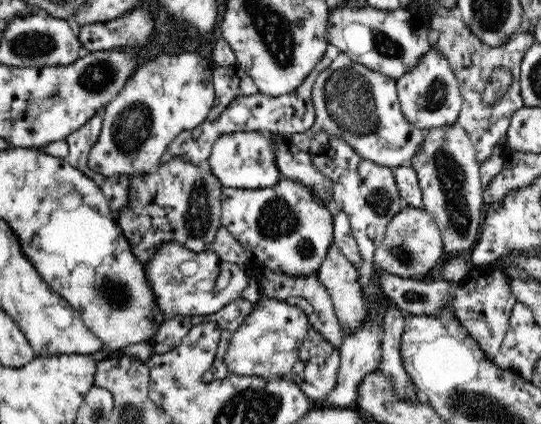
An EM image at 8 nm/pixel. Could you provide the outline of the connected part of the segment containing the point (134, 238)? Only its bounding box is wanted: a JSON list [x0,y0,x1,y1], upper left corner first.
[115,155,222,264]

